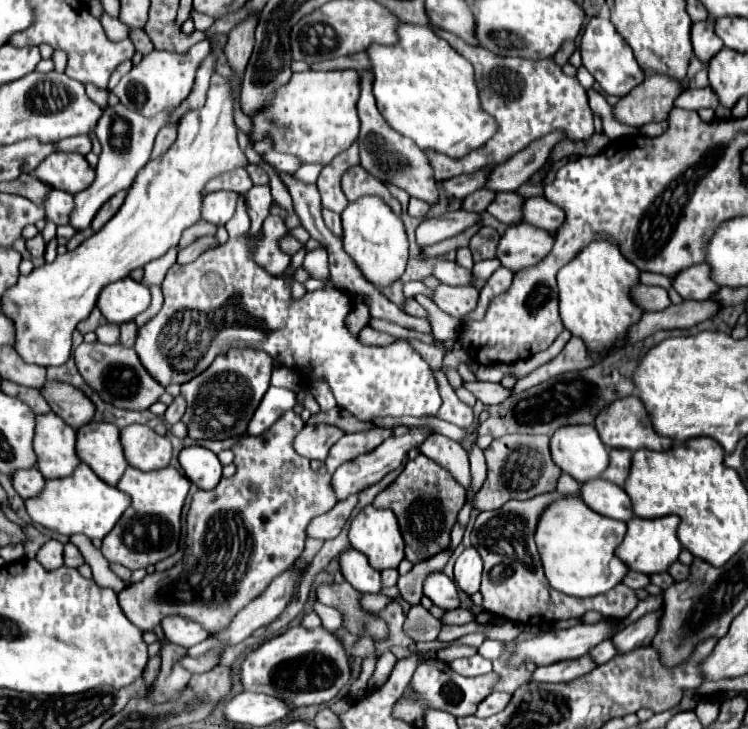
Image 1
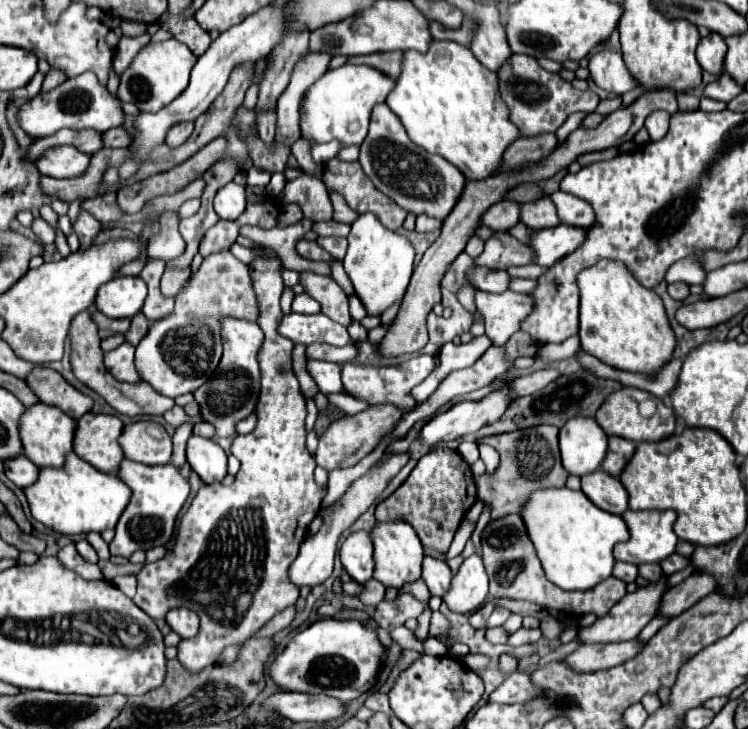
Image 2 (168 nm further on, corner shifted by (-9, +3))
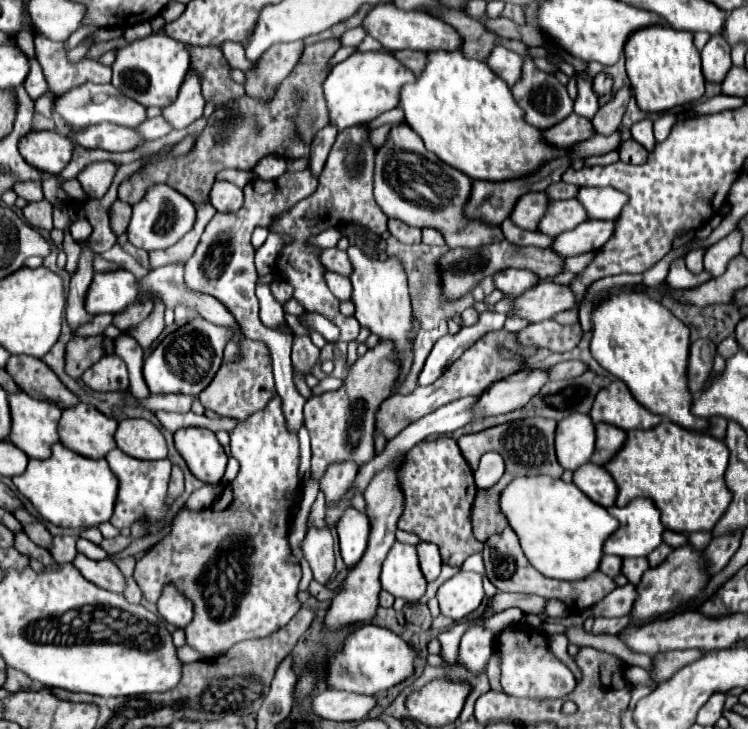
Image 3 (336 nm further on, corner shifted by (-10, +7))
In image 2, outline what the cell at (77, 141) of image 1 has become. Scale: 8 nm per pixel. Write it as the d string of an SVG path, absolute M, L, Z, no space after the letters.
M117 126L117 128L111 128L103 134L103 142L105 146L111 146L111 148L125 148L125 146L131 146L131 132L127 132L125 128Z

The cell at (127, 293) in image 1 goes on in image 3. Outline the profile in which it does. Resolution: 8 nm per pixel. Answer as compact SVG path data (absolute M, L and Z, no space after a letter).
M128 270L96 274L88 290L88 312L118 314L138 298L138 280Z

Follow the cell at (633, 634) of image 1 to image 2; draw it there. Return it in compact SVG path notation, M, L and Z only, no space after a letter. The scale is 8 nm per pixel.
M699 572L699 576L691 574L687 580L667 590L659 608L659 616L675 618L687 608L691 608L697 600L711 594L713 590L715 590L715 580L711 580L711 576L707 576L705 572Z

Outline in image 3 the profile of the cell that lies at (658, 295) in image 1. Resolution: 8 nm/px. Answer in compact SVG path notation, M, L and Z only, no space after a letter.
M682 258L672 262L670 272L668 272L668 276L666 276L668 286L674 288L674 290L690 290L690 288L696 288L696 286L704 284L706 280L710 280L710 276L708 276L706 272L702 272L702 274L692 274L692 272L688 272L688 268L686 268L686 264L684 264Z

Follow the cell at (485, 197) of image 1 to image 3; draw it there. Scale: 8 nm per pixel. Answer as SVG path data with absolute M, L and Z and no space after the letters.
M556 182L556 184L550 184L544 192L550 200L568 200L568 198L576 196L578 188L572 184L566 184L566 182Z

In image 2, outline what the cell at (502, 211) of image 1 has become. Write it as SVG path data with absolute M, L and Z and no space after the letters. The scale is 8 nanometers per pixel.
M545 196L541 200L521 204L521 222L531 230L539 230L539 228L557 226L561 220L555 212L555 204L551 204L551 198Z

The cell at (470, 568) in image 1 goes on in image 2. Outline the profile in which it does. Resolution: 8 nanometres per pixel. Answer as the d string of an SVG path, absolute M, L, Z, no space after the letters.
M473 554L461 564L459 572L451 580L447 596L443 596L441 600L455 614L471 614L485 602L485 596L487 596L487 574L481 556Z

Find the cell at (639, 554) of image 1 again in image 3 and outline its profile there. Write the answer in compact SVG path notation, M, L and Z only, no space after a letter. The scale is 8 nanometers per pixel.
M636 498L632 504L608 510L620 520L620 528L606 540L604 552L620 558L648 556L664 542L664 524L660 520L660 510L650 498Z

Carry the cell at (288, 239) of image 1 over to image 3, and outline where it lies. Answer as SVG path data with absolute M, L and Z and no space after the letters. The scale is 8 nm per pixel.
M326 248L326 250L322 250L320 252L320 262L324 264L326 270L338 272L342 276L350 276L352 266L348 264L348 256L346 256L346 252L342 252L338 248Z

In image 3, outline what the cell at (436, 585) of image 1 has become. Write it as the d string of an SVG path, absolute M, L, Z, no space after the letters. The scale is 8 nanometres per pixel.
M428 542L418 544L418 560L420 560L420 568L422 568L424 578L428 582L434 582L440 574L440 568L442 568L442 558L440 558L436 544L428 544Z

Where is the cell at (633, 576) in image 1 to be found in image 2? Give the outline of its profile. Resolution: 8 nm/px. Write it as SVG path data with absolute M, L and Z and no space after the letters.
M615 562L613 576L619 578L619 580L623 580L623 582L635 582L635 578L637 578L637 566L635 564L627 564L627 562Z

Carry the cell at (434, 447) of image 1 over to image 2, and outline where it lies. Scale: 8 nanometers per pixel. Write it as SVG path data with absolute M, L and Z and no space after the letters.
M533 426L525 430L513 430L483 438L483 442L493 446L501 456L499 470L493 476L475 478L477 498L493 506L491 520L499 520L511 512L519 512L525 498L535 490L565 486L569 472L561 464L557 432L557 426Z

